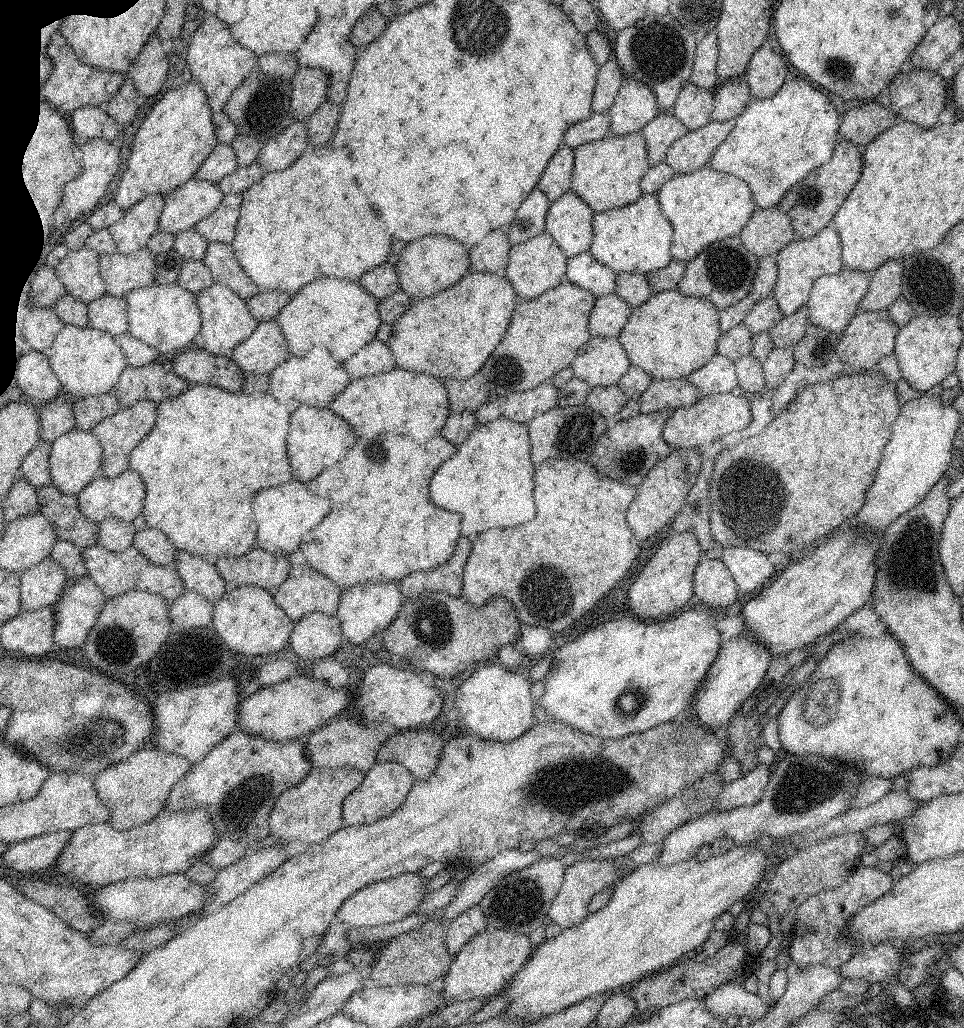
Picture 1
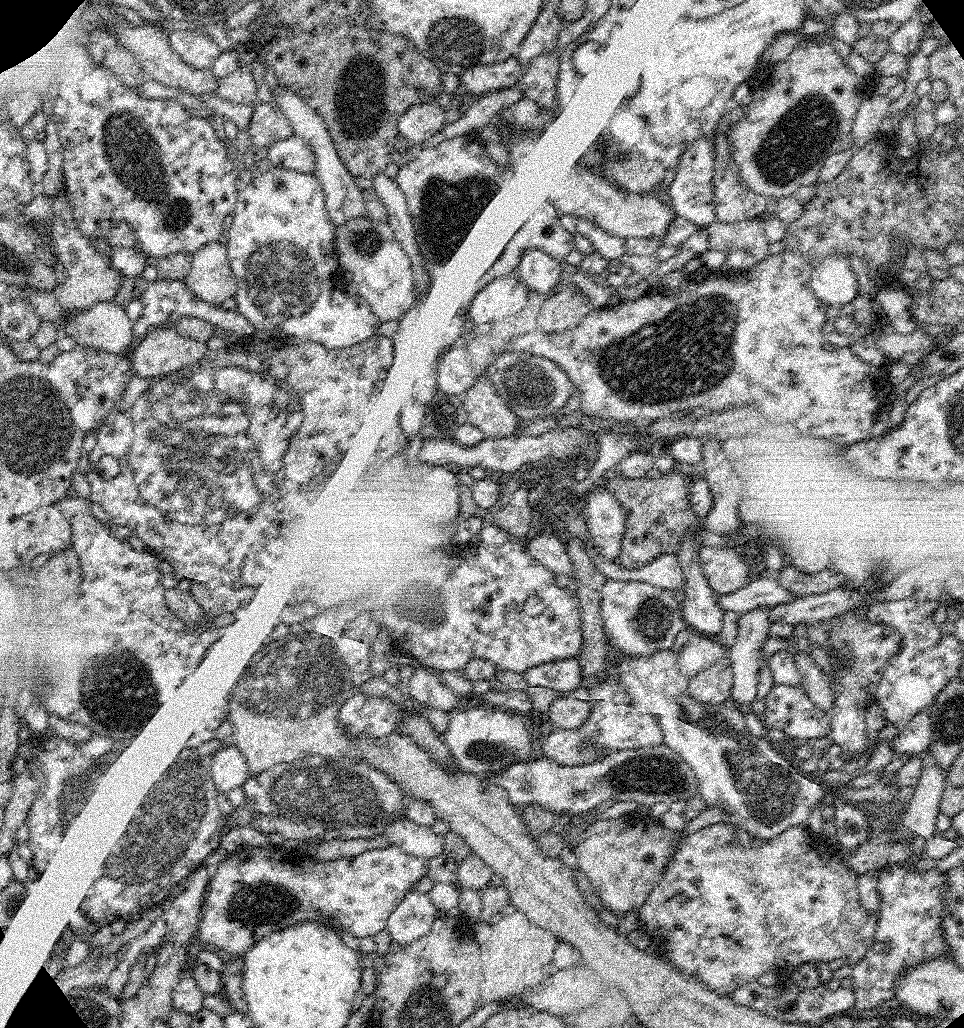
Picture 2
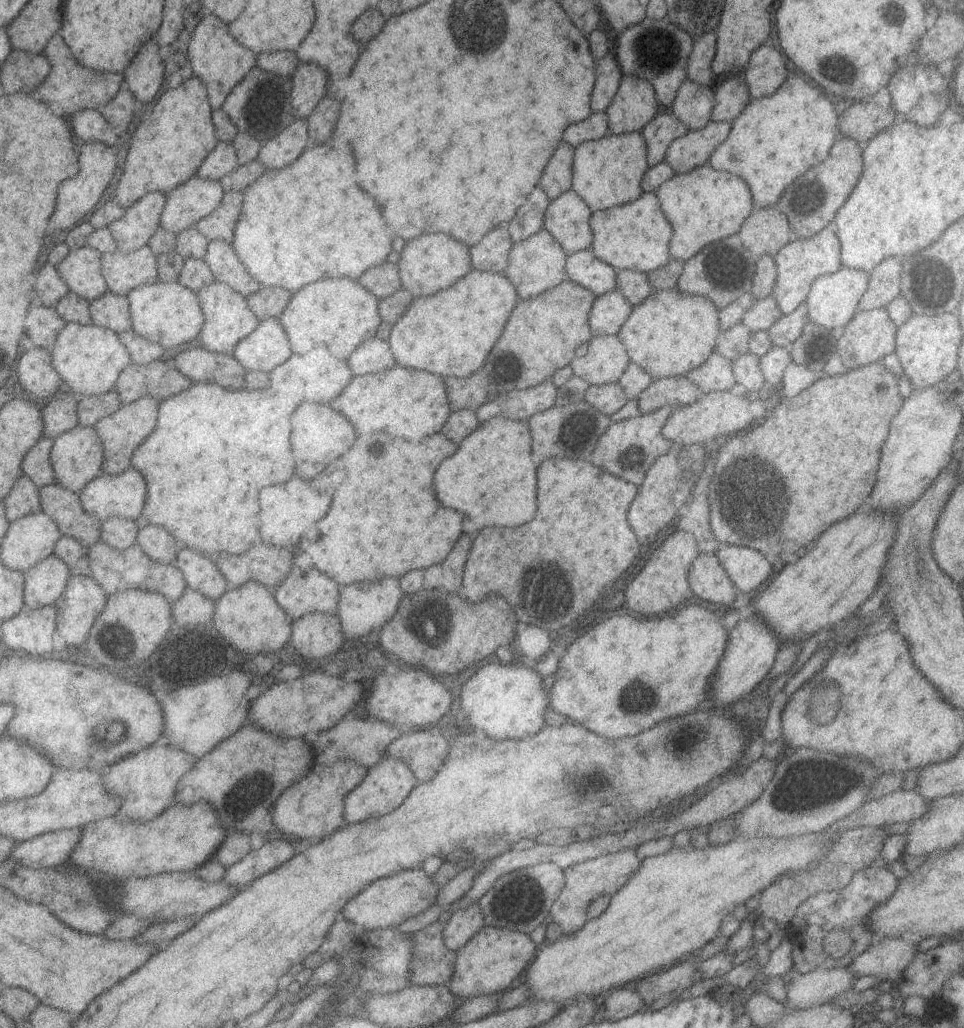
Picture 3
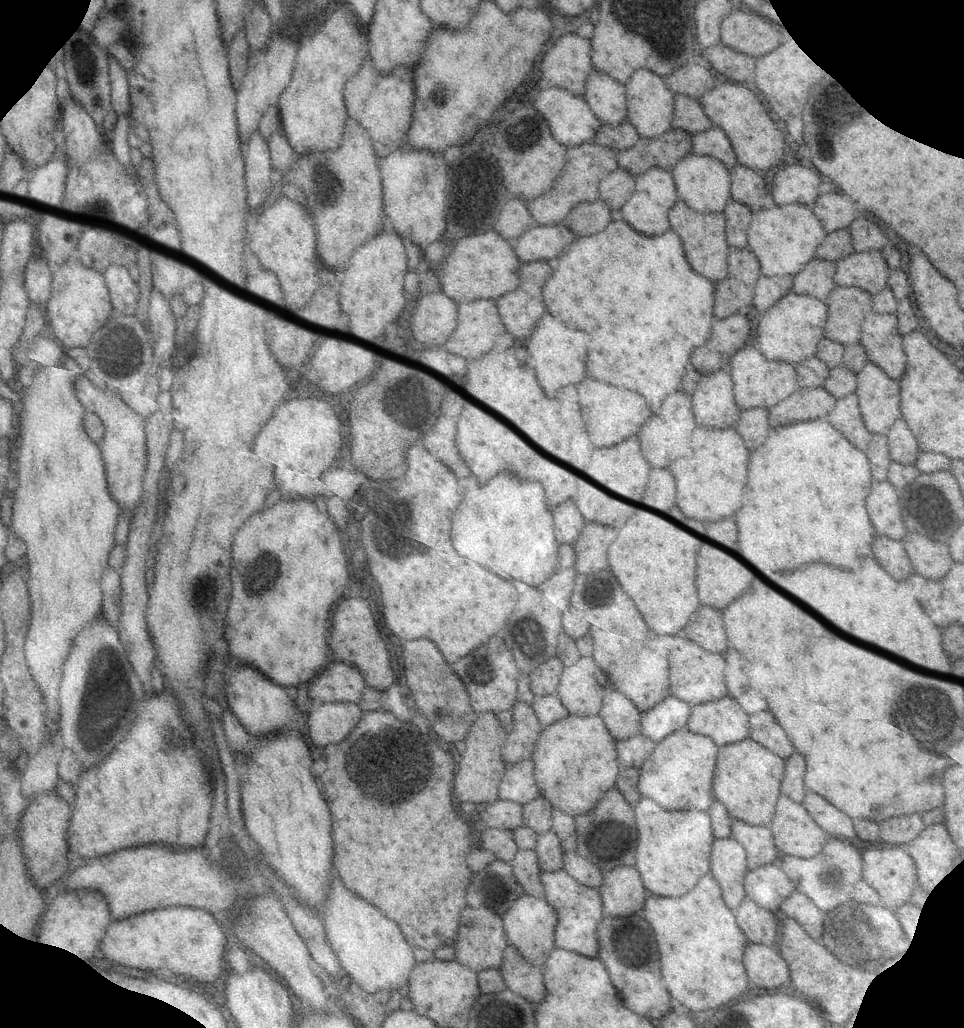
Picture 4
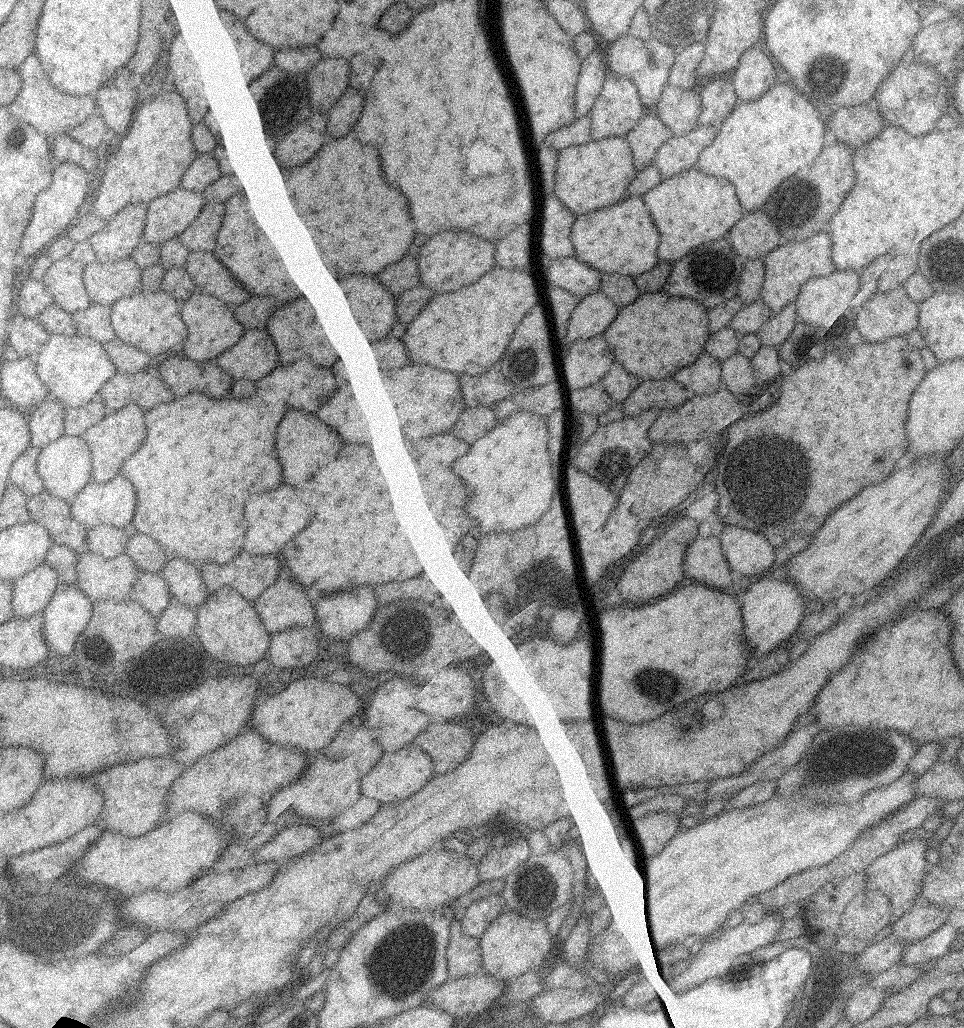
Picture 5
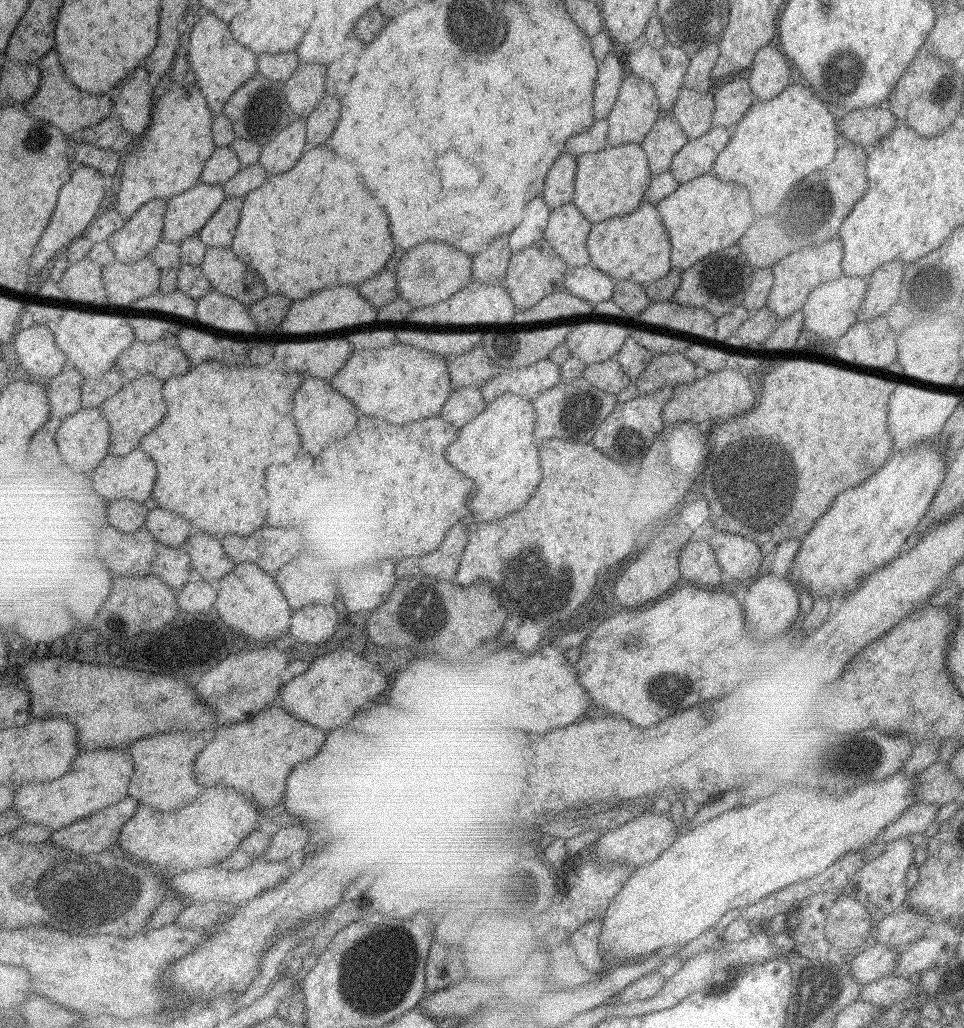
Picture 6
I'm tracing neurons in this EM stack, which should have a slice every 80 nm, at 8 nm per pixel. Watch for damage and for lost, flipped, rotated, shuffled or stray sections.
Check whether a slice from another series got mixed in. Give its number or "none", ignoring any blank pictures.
2

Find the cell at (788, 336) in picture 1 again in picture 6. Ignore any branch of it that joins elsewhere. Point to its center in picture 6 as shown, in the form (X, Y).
(782, 342)

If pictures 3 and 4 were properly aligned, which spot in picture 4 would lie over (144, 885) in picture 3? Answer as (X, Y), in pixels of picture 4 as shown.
(289, 46)

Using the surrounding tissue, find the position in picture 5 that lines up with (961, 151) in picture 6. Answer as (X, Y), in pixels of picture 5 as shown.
(953, 149)

